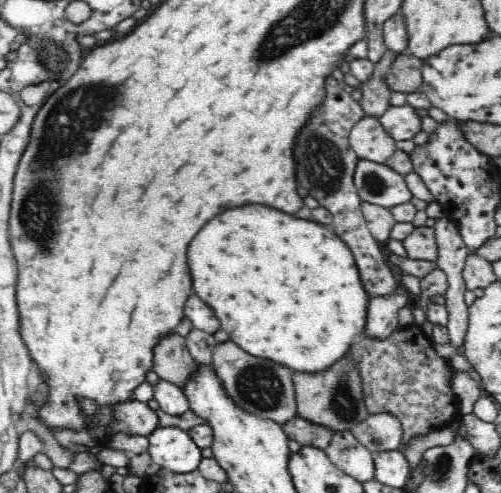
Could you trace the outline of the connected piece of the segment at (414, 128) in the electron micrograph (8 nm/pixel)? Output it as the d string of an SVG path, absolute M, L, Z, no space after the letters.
M408 104L403 106L390 105L379 119L388 134L398 142L414 140L416 134L423 131L422 116Z

